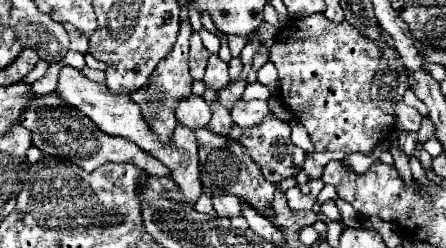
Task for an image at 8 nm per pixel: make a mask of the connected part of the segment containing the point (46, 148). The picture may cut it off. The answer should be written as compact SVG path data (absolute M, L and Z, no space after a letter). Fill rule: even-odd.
M56 93L36 95L36 99L32 99L32 107L24 111L24 119L20 123L28 127L28 131L32 131L32 141L42 153L58 159L68 159L88 173L106 163L132 163L152 177L170 177L168 167L164 163L142 151L136 143L128 139L102 133L86 115L76 111L74 107L68 107L60 97L56 97Z

